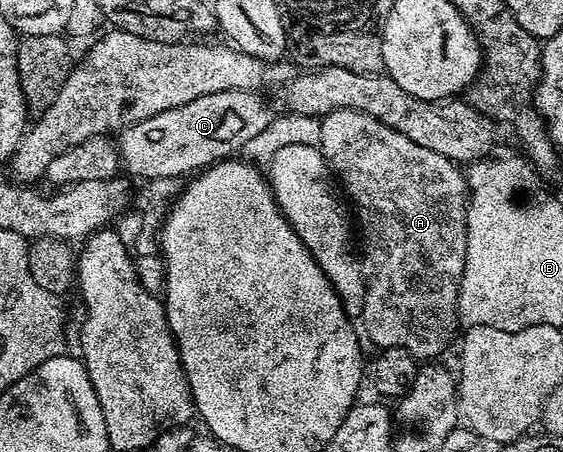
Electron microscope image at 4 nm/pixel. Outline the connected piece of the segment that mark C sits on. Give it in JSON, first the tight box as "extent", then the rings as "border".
{"extent":[117,90,273,180],"border":[[[259,90],[209,92],[209,96],[197,96],[197,100],[189,100],[189,104],[169,108],[157,116],[149,116],[149,120],[134,122],[117,138],[122,167],[128,170],[128,175],[136,174],[142,180],[177,178],[179,175],[191,176],[202,172],[208,166],[238,155],[243,146],[253,140],[253,136],[260,135],[273,121],[271,106],[261,95]]]}

